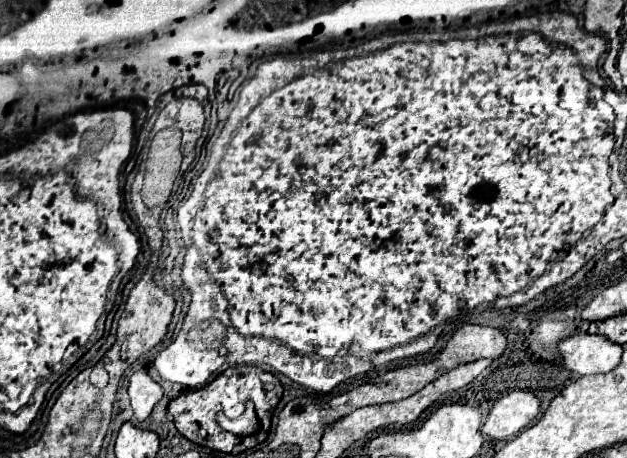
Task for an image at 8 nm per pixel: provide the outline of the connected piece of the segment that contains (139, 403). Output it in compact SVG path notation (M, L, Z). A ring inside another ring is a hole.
M137 371L129 379L129 397L131 397L131 409L139 421L145 421L153 407L163 397L163 389L157 381L153 381L147 373Z

